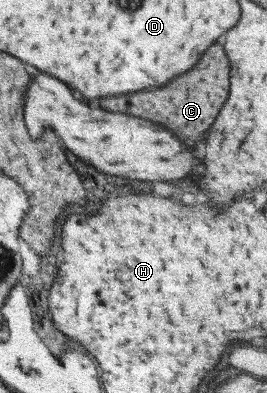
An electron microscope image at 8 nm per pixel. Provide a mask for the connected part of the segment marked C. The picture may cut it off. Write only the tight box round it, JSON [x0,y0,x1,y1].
[99,43,229,149]

